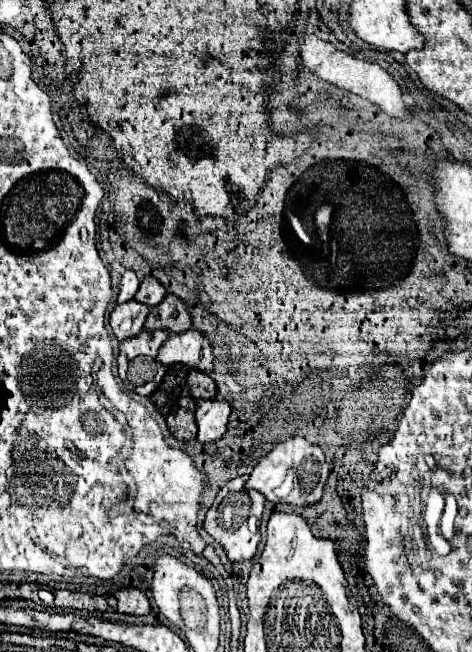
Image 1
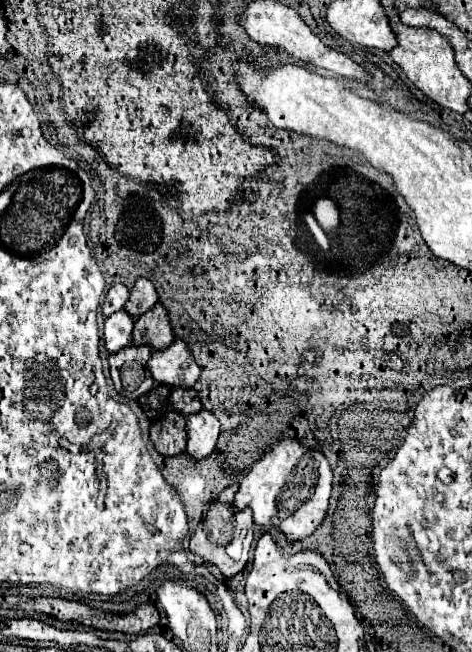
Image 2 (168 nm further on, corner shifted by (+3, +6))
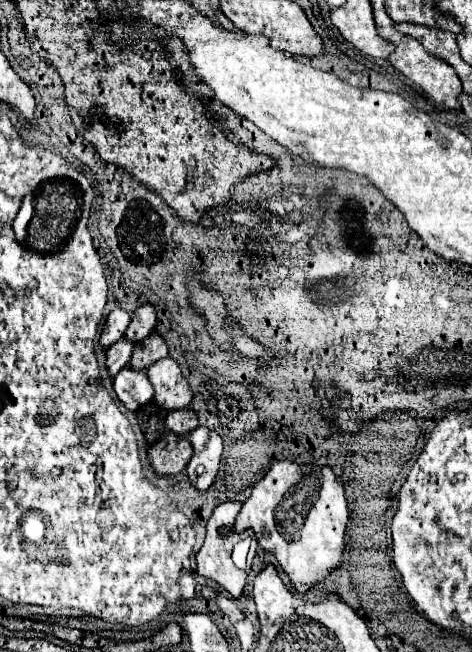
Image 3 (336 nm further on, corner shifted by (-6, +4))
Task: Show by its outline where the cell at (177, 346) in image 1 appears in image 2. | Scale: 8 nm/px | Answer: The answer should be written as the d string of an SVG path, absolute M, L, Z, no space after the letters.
M175 339L167 349L153 351L147 367L155 381L173 387L193 387L201 375L201 367L183 339Z

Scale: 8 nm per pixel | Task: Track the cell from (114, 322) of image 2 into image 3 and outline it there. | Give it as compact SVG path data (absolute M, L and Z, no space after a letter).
M120 339L116 341L108 351L106 351L106 369L112 377L118 375L120 369L124 369L128 363L130 363L130 355L132 355L132 349L134 349L134 343L126 341L126 339Z

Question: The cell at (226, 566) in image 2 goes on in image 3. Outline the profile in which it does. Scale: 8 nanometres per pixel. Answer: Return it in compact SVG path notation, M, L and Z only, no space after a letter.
M222 527L218 529L218 537L206 537L202 549L196 555L198 575L222 585L234 599L242 595L246 585L246 571L238 569L230 557L238 541L240 537L236 537L230 527Z

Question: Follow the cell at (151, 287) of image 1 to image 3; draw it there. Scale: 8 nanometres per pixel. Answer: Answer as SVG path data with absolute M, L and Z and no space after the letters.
M144 305L134 311L134 317L128 325L124 339L132 341L132 343L144 341L154 331L154 325L156 325L156 309L152 309L152 305Z

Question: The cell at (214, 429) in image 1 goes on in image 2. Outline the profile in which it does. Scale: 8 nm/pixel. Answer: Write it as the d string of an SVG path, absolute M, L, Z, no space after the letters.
M207 409L193 413L191 417L187 417L187 435L187 453L195 459L207 457L215 449L219 437L217 417Z

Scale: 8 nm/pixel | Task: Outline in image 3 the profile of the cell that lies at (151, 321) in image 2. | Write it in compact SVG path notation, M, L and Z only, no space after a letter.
M152 333L150 337L146 337L140 343L134 343L134 351L132 351L132 359L130 359L130 367L134 371L144 371L148 369L152 363L156 363L158 359L168 357L168 347L164 343L164 339L158 333Z

